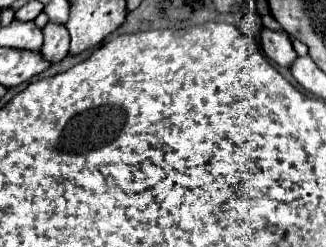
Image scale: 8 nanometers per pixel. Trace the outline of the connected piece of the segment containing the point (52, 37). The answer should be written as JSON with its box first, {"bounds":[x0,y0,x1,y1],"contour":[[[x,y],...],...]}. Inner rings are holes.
{"bounds":[42,22,70,62],"contour":[[[48,22],[42,28],[44,34],[44,44],[42,44],[42,56],[50,62],[58,62],[68,54],[68,46],[70,46],[70,36],[64,24],[56,24],[56,22]]]}

